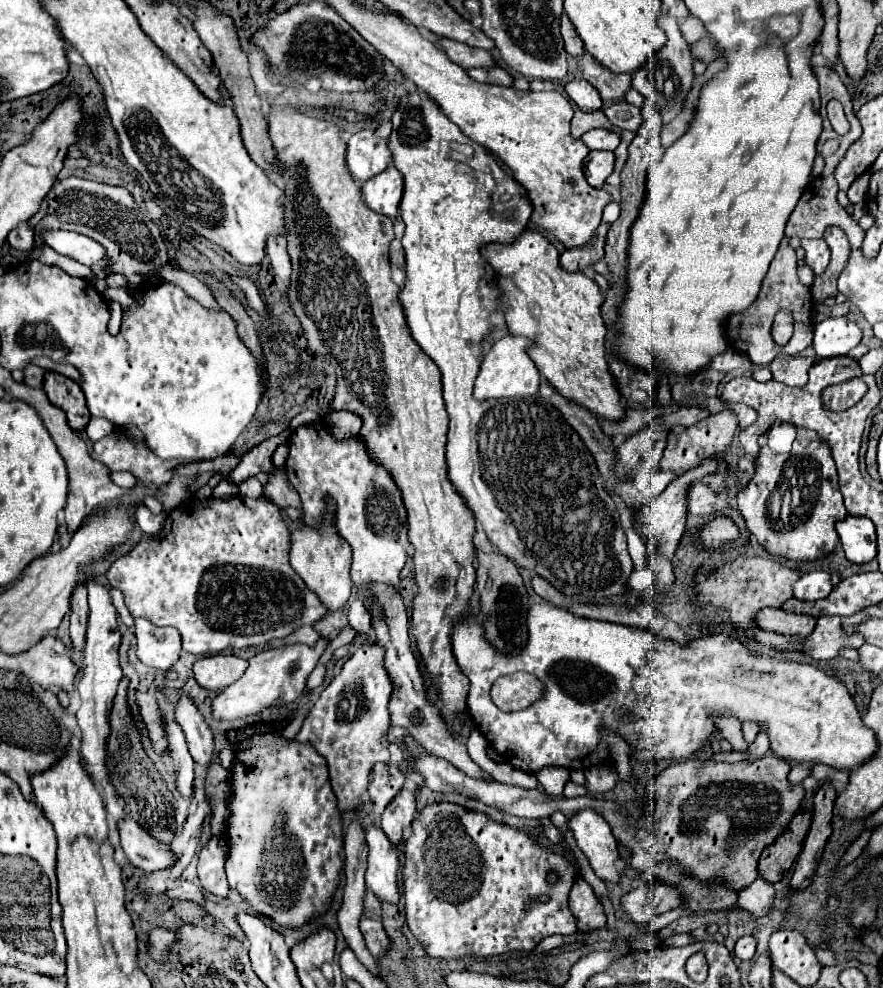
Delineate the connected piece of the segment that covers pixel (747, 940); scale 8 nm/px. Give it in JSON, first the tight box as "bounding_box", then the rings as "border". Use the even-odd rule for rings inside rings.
{"bounding_box":[735,935,757,961],"border":[[[745,935],[735,943],[735,957],[741,961],[749,961],[755,955],[755,947],[757,947],[757,941],[751,935]]]}

